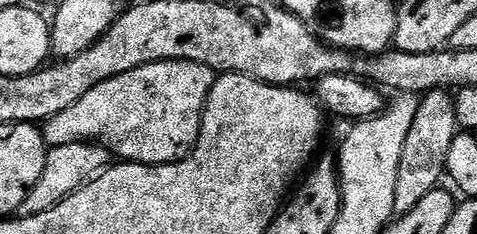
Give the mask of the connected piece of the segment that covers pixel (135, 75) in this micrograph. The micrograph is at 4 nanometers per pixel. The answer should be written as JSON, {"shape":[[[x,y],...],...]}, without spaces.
{"shape":[[[166,60],[109,78],[69,110],[53,114],[42,125],[48,148],[90,142],[106,148],[112,157],[133,164],[175,164],[191,155],[209,90],[215,84],[214,68],[188,60]]]}

